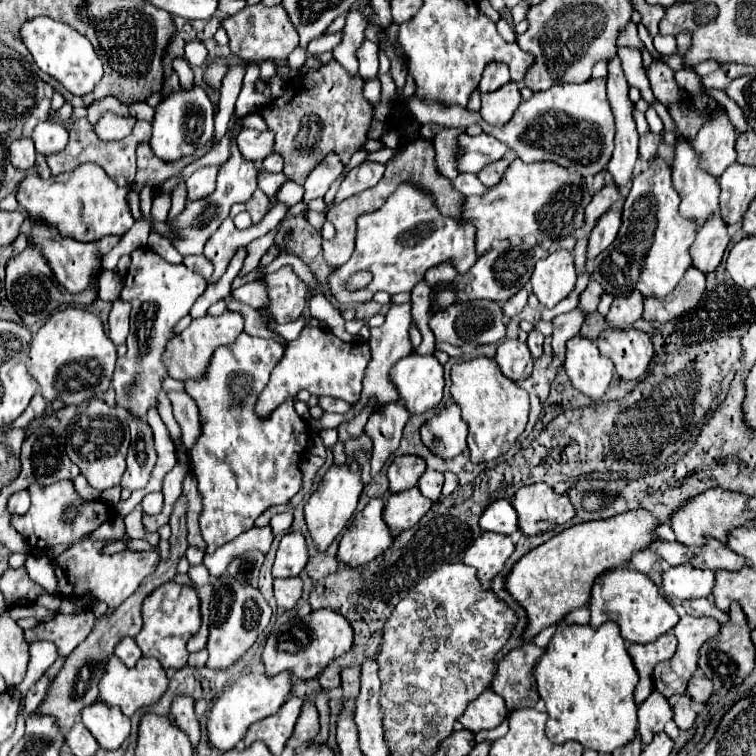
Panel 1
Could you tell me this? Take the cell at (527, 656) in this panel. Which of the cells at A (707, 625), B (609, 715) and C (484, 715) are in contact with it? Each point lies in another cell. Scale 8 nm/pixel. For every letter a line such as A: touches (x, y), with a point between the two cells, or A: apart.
A: apart
B: touches (534, 674)
C: touches (502, 697)

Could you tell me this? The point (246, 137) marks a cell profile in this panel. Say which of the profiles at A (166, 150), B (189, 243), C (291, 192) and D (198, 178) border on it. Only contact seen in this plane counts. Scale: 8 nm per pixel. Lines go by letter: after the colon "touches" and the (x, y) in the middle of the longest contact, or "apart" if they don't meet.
A: apart
B: touches (238, 148)
C: apart
D: apart

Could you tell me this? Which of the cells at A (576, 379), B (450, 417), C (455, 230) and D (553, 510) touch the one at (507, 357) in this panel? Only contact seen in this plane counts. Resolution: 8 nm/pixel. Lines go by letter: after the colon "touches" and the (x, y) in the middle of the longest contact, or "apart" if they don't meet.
A: apart
B: apart
C: apart
D: apart

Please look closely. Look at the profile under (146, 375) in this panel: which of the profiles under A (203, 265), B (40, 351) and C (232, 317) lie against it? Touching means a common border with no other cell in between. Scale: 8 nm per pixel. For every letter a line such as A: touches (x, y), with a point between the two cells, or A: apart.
A: touches (195, 272)
B: touches (113, 373)
C: touches (164, 355)

